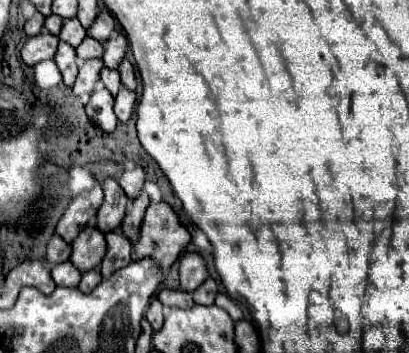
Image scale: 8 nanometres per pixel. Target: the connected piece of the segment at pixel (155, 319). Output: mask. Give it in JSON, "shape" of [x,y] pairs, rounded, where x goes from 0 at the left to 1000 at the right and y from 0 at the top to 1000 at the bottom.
{"shape":[[[372,844],[372,856],[367,856],[367,873],[362,873],[362,884],[357,884],[357,901],[362,901],[362,912],[372,918],[372,929],[377,935],[391,935],[391,924],[396,924],[396,890],[401,890],[401,867],[391,861],[391,850],[386,844]]]}

